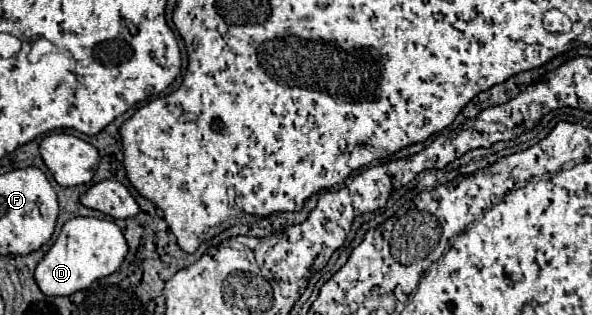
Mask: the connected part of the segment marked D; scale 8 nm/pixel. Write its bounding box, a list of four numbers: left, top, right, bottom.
[34,217,128,295]

